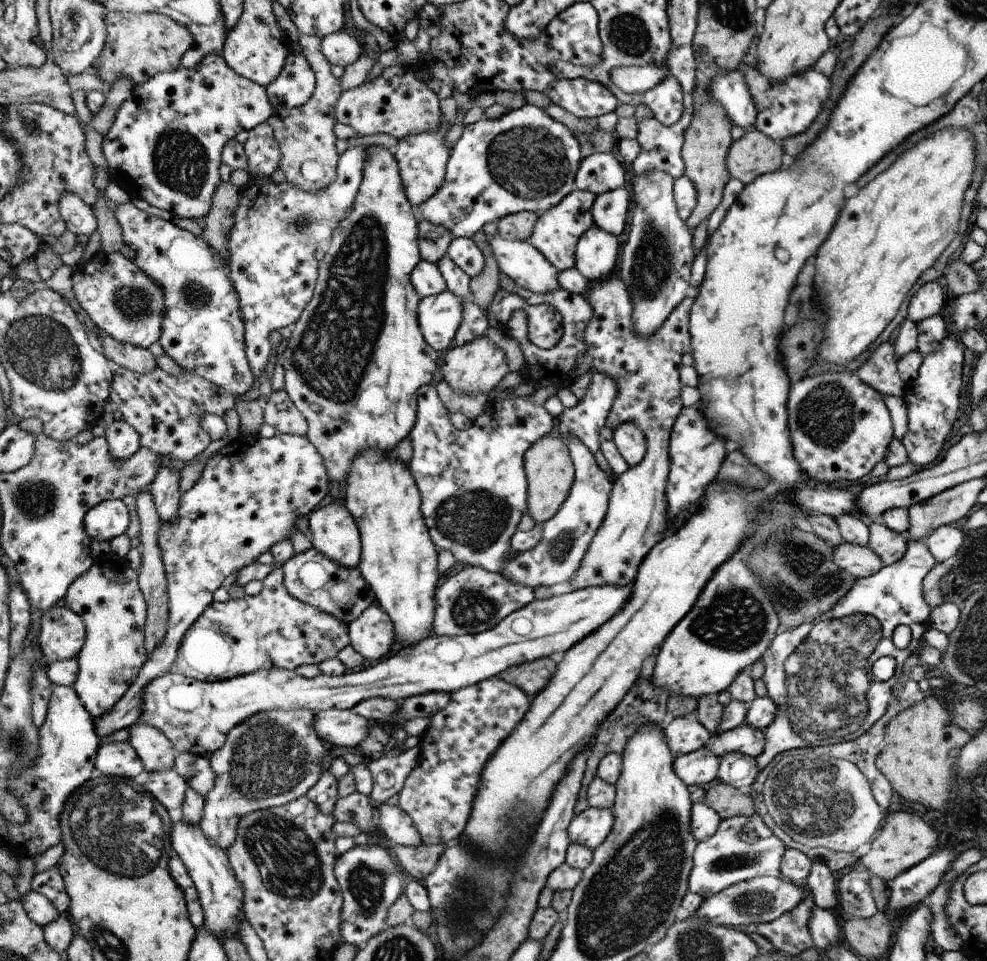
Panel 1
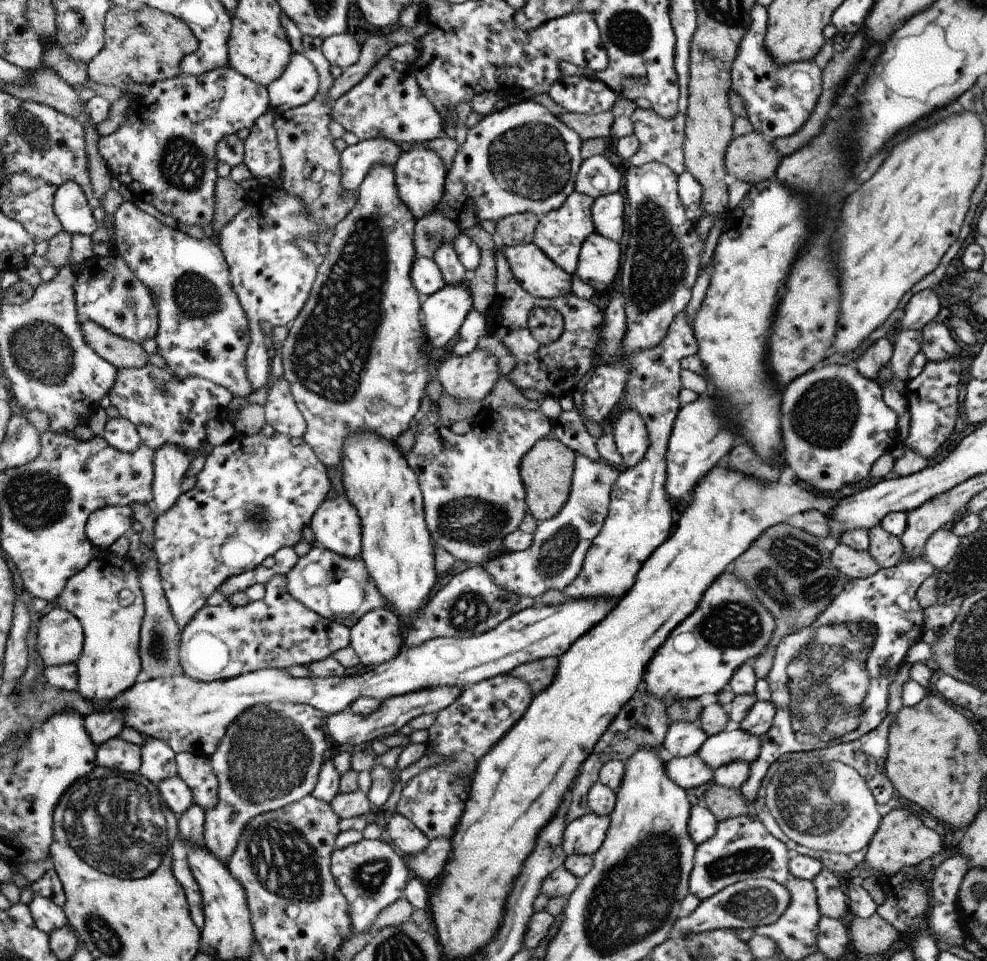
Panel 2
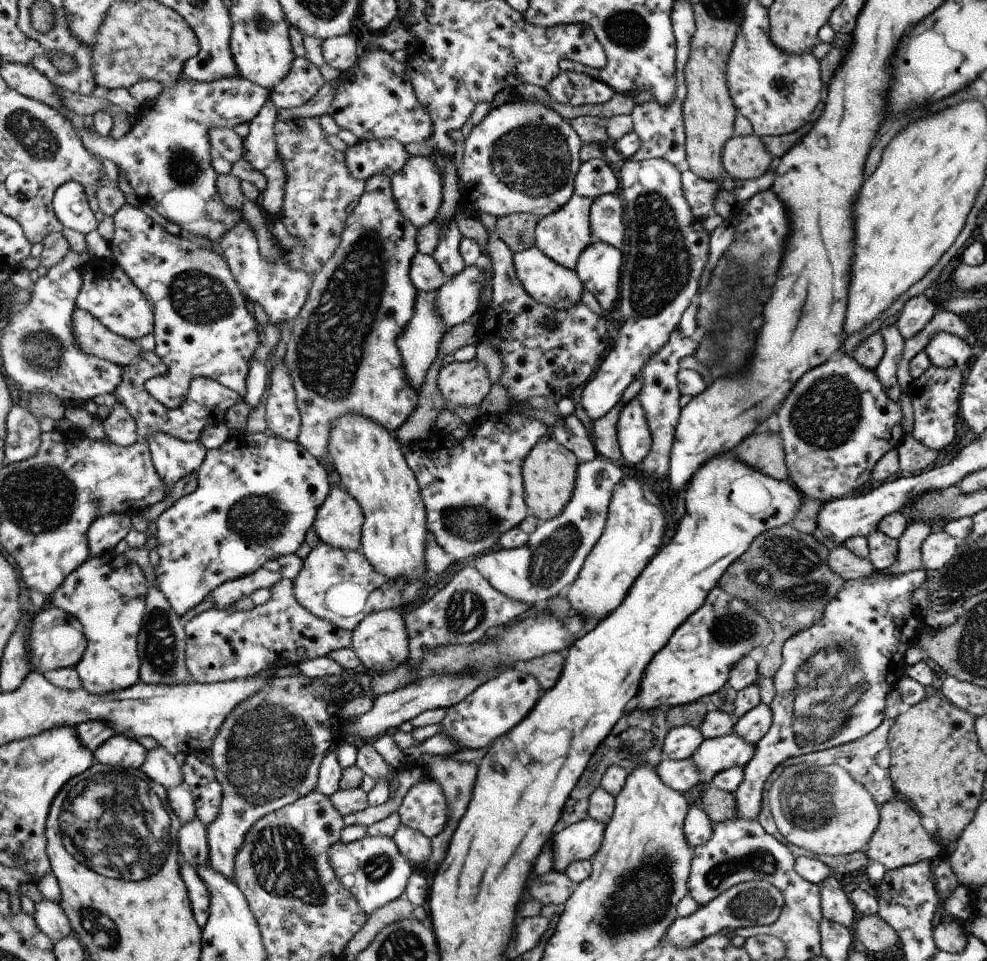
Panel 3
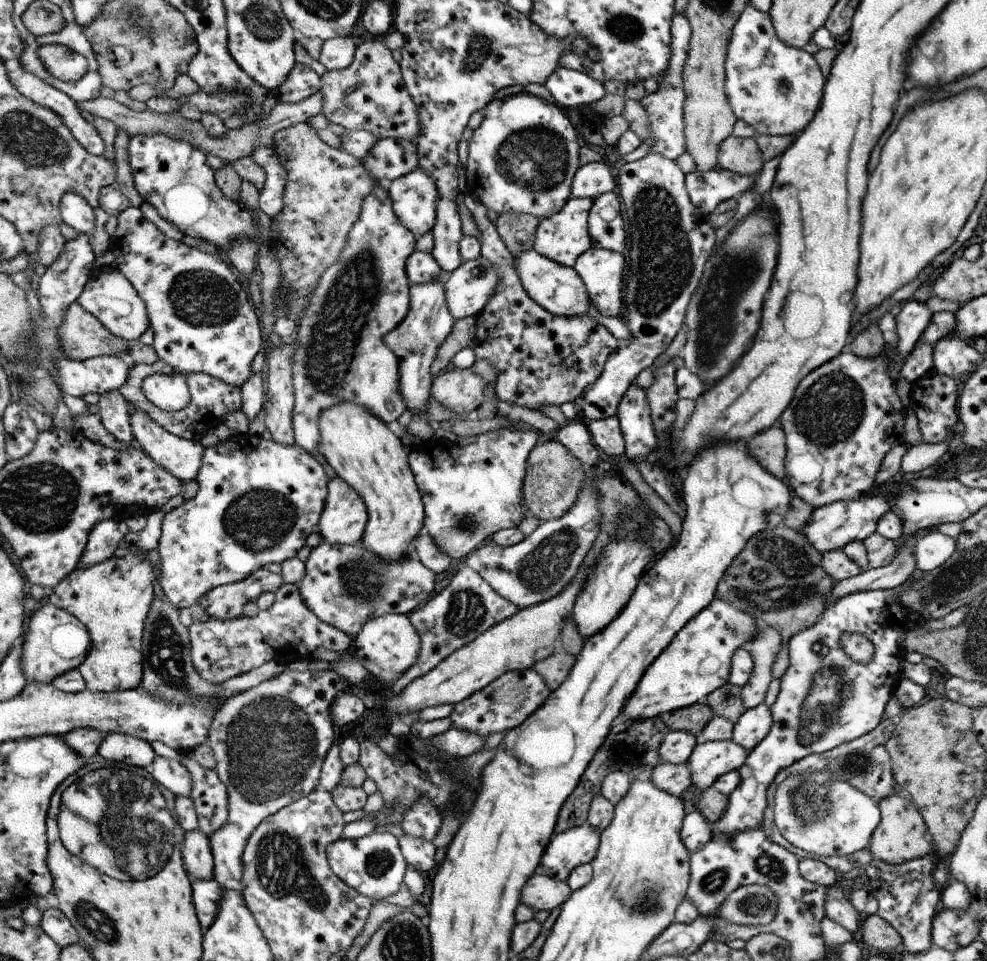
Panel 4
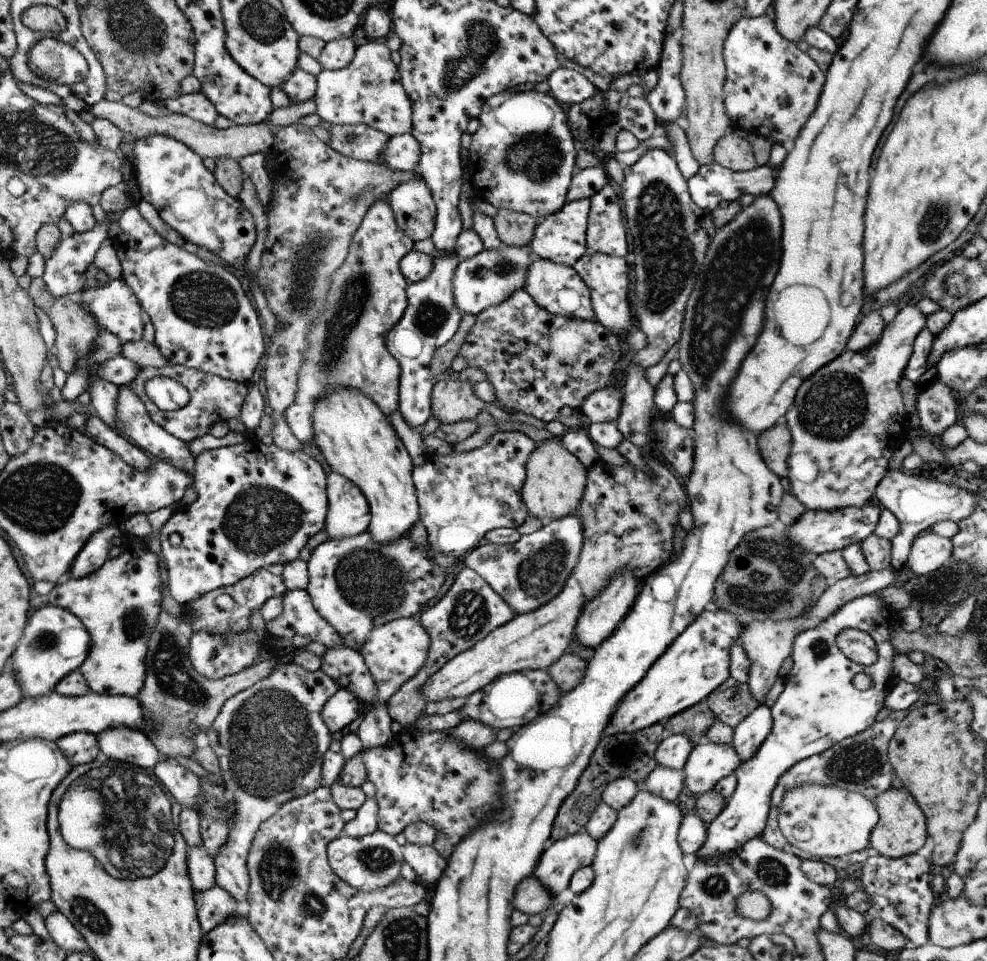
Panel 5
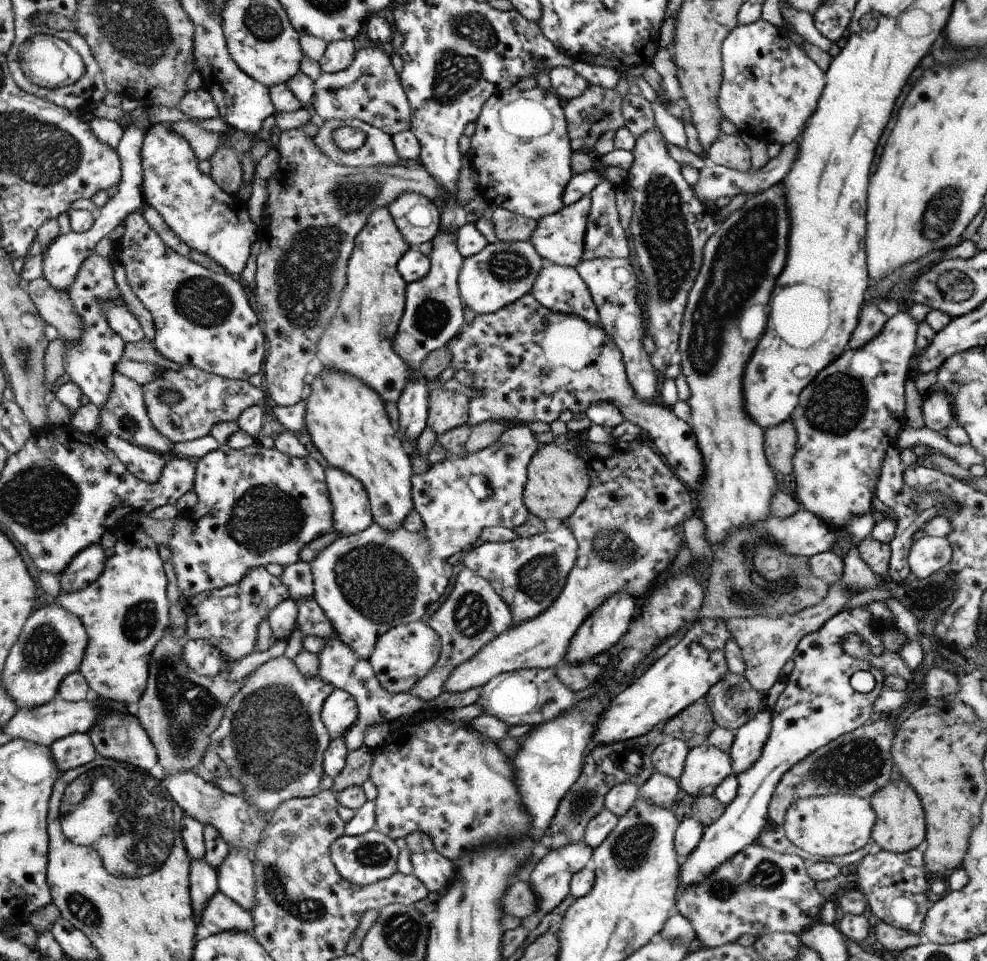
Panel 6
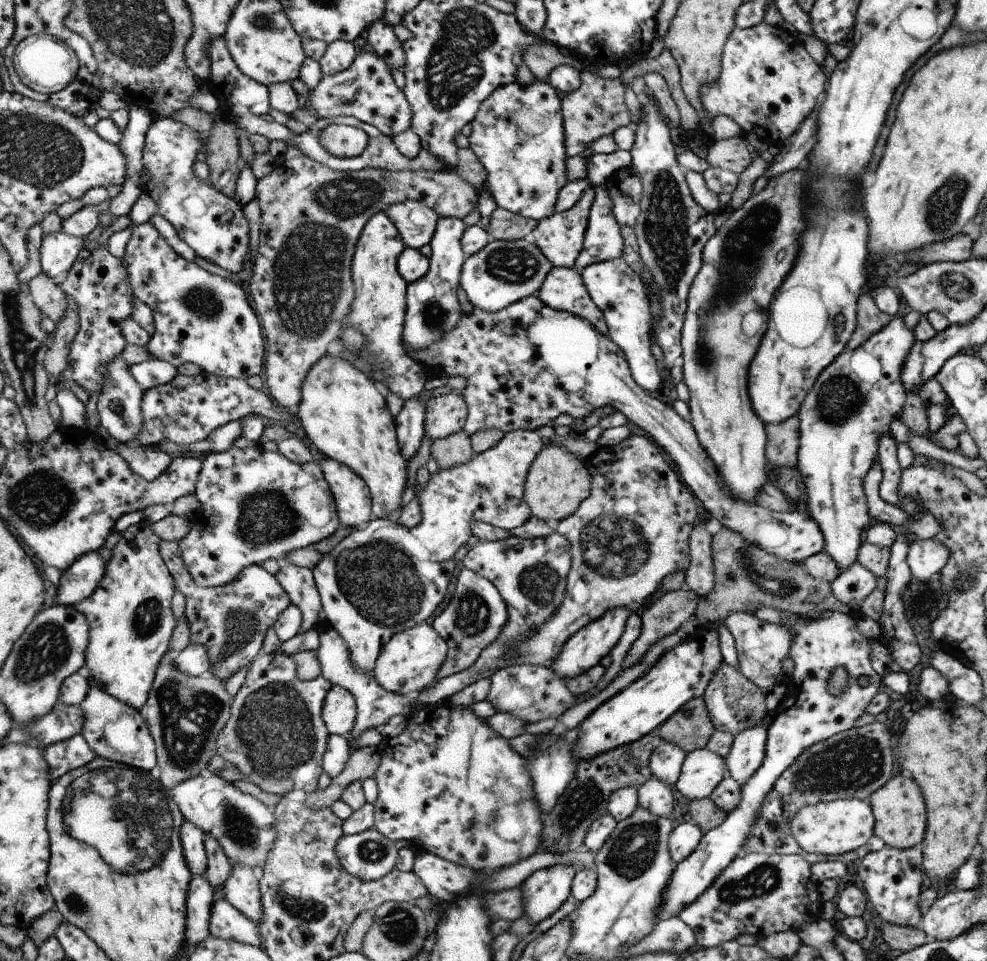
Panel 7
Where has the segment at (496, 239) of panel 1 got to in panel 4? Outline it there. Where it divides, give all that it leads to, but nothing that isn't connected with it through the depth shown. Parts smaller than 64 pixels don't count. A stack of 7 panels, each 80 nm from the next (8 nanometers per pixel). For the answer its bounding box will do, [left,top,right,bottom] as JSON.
[515,248,592,317]

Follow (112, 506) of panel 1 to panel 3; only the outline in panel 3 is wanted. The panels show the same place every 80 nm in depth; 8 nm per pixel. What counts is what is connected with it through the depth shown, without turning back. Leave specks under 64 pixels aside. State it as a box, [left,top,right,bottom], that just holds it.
[88,513,133,557]

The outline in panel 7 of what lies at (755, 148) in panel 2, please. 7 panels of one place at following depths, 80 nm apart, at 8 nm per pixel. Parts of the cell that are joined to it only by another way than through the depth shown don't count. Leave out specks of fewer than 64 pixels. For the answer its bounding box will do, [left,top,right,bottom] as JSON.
[707,135,754,175]

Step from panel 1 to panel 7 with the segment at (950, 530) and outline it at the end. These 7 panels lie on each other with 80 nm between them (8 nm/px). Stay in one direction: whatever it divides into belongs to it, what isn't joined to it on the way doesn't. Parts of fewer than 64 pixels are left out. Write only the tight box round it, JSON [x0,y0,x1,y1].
[906,539,949,581]

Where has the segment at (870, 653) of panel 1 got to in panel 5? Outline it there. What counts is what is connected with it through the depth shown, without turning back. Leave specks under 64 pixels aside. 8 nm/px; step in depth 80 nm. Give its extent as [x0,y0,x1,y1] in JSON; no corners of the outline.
[695,596,901,859]

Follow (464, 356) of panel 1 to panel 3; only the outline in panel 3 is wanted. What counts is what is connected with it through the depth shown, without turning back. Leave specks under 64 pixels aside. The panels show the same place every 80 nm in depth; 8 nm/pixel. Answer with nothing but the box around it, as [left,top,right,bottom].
[437,359,492,407]

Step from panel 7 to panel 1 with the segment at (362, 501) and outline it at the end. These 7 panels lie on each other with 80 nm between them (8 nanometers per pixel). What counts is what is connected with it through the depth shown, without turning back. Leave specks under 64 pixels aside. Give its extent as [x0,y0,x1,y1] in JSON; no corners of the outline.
[308,499,362,568]

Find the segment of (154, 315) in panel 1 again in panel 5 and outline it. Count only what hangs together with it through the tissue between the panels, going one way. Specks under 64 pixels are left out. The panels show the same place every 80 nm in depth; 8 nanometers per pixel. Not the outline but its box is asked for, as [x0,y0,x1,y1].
[76,278,145,342]

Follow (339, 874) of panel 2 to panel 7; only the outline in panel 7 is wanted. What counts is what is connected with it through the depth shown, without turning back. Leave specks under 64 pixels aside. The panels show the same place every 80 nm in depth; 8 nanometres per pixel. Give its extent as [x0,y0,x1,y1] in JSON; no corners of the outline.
[337,828,399,881]

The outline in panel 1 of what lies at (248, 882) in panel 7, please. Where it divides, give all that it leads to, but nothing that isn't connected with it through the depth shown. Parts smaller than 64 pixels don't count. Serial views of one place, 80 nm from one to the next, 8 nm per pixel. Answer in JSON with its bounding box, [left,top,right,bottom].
[198,708,325,851]

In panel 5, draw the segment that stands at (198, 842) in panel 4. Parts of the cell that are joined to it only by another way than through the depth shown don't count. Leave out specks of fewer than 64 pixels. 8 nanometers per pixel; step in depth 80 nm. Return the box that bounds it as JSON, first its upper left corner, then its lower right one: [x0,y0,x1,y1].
[188,846,217,891]

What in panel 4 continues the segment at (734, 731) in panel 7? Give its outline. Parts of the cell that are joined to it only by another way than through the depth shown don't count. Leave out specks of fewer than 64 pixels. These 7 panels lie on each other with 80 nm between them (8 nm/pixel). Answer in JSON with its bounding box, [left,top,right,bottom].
[704,681,748,724]

